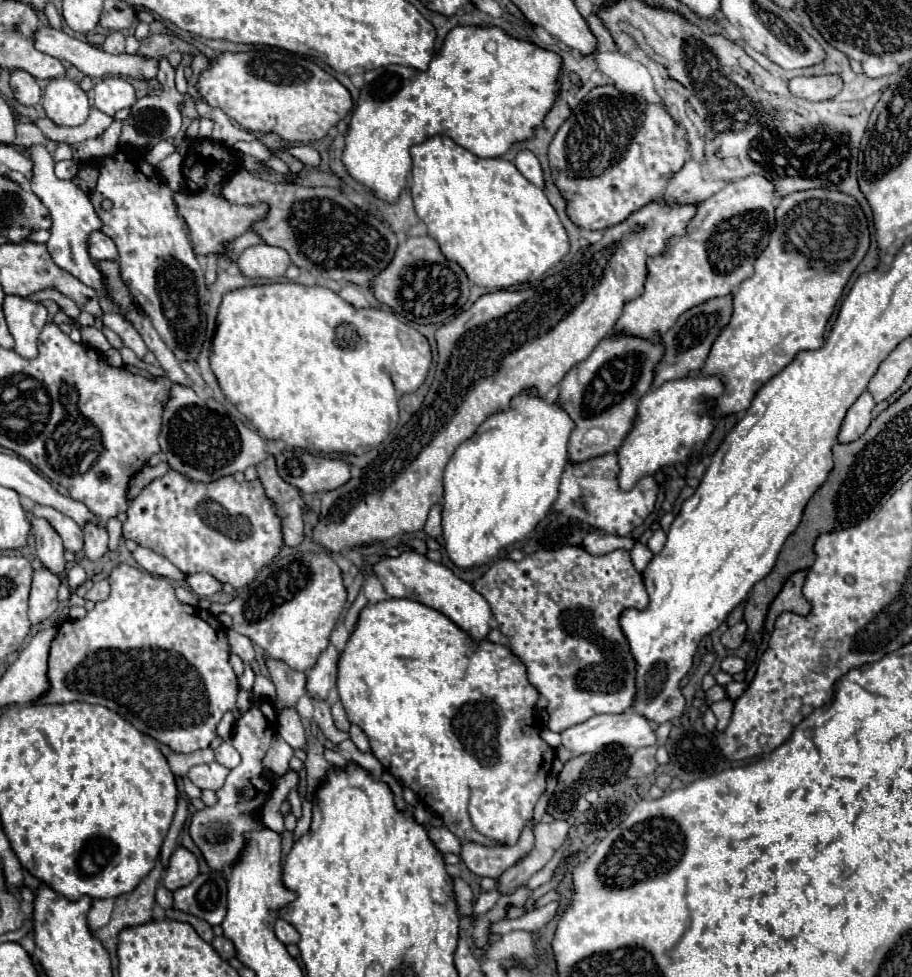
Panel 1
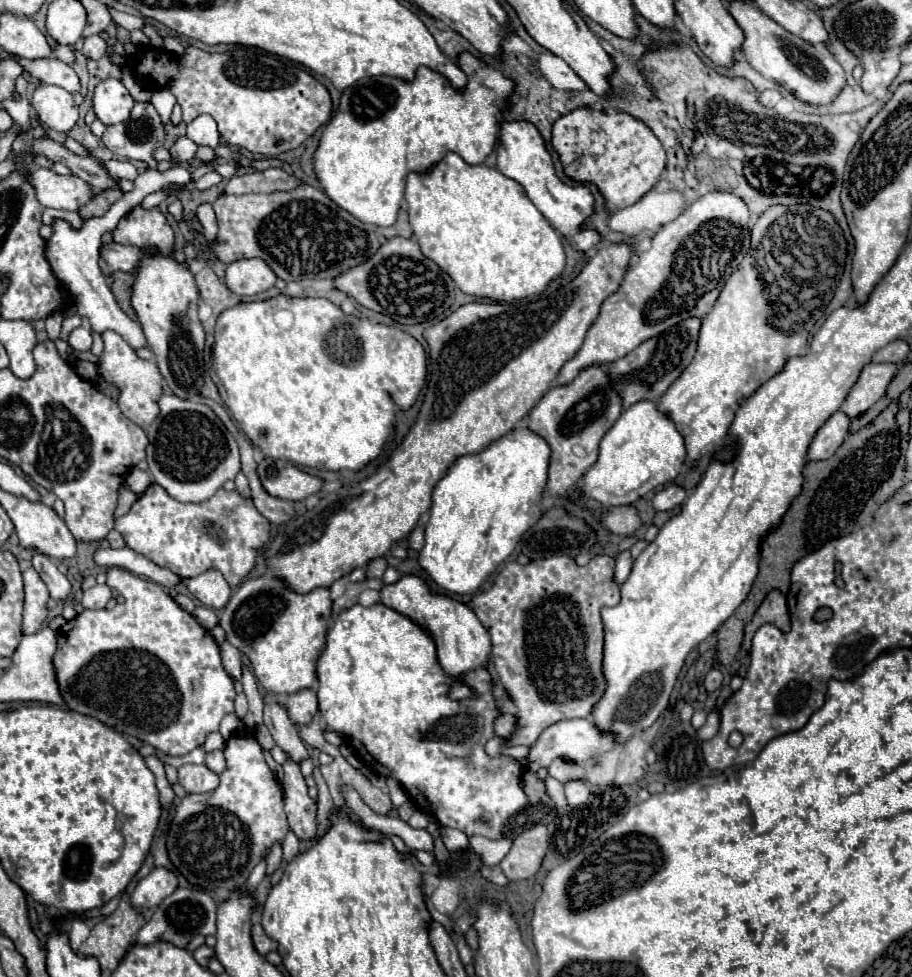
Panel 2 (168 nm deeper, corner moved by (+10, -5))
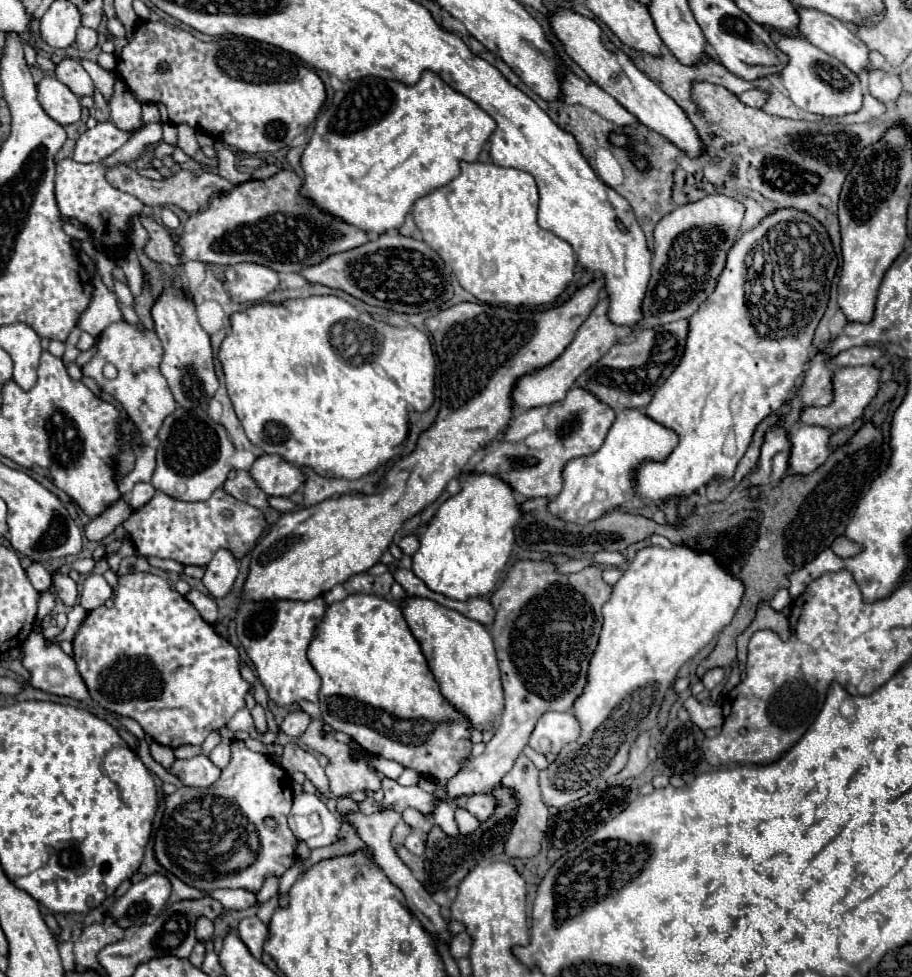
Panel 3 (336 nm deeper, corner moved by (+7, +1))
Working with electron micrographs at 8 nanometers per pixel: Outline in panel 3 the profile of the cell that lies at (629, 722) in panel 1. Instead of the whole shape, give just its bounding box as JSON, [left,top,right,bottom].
[531,712,581,754]

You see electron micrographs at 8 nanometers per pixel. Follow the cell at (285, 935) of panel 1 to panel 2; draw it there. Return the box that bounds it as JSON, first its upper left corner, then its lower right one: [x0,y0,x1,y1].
[252,924,278,956]

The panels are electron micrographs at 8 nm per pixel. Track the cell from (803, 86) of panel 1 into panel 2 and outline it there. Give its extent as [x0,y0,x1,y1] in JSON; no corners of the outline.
[760,90,780,108]

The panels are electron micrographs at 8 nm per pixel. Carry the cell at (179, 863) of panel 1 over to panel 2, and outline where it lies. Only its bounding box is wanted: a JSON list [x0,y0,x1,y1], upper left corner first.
[130,868,178,912]

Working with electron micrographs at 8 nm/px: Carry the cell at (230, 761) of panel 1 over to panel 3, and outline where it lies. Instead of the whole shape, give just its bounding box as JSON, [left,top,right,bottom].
[209,744,231,768]

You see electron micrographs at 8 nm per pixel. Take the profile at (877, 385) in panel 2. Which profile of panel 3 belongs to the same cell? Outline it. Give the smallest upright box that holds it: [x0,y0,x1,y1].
[801,366,881,432]

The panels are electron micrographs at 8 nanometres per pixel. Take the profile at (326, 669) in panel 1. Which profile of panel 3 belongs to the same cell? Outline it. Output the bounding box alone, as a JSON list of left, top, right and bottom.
[281,710,311,738]

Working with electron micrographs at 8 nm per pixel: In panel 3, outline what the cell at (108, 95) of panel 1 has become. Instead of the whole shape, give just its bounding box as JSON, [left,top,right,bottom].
[109,72,141,130]

